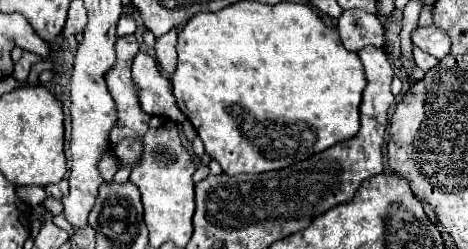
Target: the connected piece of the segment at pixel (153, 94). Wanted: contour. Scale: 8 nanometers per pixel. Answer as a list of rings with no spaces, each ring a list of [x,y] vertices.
[[[138,53],[134,57],[132,81],[138,89],[138,101],[144,113],[162,115],[172,119],[174,123],[186,121],[172,95],[172,83],[162,75],[158,63],[150,55]]]

